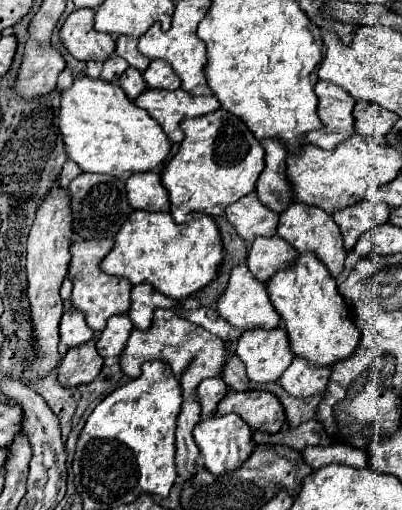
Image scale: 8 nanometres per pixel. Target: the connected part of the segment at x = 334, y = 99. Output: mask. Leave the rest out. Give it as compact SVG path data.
M319 81L315 85L315 93L319 97L317 115L323 123L323 129L307 133L305 141L321 149L333 149L355 133L355 99L341 87L335 87L335 83L327 81Z

